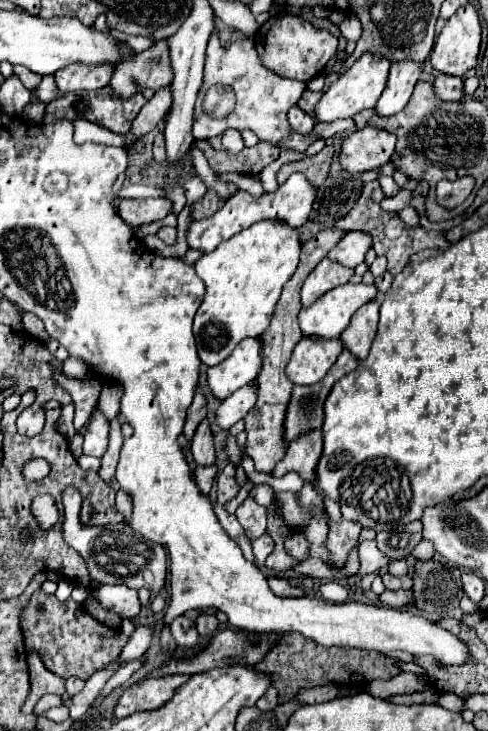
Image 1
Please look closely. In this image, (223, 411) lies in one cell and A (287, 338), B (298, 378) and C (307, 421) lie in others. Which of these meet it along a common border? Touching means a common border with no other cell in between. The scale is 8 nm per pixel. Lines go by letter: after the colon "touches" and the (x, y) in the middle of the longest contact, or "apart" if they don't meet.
A: touches (254, 401)
B: apart
C: apart

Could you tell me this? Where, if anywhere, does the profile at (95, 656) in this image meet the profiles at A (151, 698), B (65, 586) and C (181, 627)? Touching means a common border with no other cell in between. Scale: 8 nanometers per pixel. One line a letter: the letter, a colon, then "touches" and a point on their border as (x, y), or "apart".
A: apart
B: touches (60, 599)
C: apart

